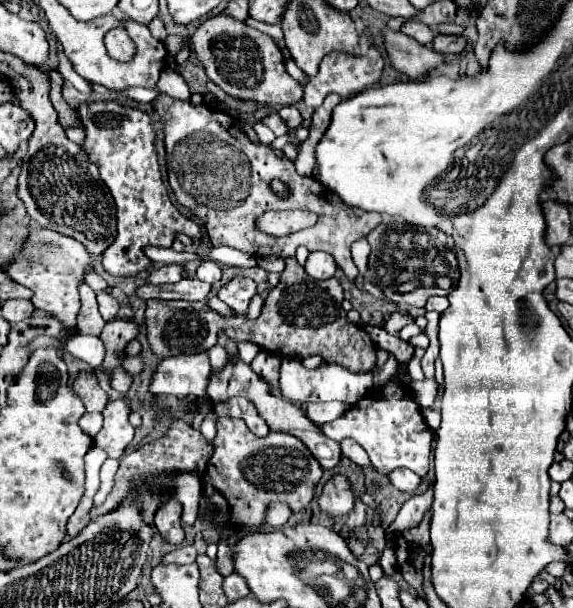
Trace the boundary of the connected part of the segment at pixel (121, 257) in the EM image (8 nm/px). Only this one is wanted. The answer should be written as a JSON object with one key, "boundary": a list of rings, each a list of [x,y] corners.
{"boundary":[[[99,100],[99,110],[91,104],[81,104],[79,118],[83,120],[85,128],[85,142],[83,148],[89,156],[89,160],[99,168],[101,180],[107,184],[107,188],[113,194],[113,200],[117,204],[117,236],[115,242],[103,252],[103,268],[111,276],[137,276],[139,272],[145,272],[153,266],[153,262],[145,256],[145,246],[171,246],[177,234],[185,234],[191,238],[201,240],[203,232],[201,226],[195,220],[189,220],[169,198],[169,192],[163,184],[163,176],[157,162],[157,150],[155,150],[155,130],[151,128],[151,116],[139,108],[129,108],[119,104],[117,100]]]}

